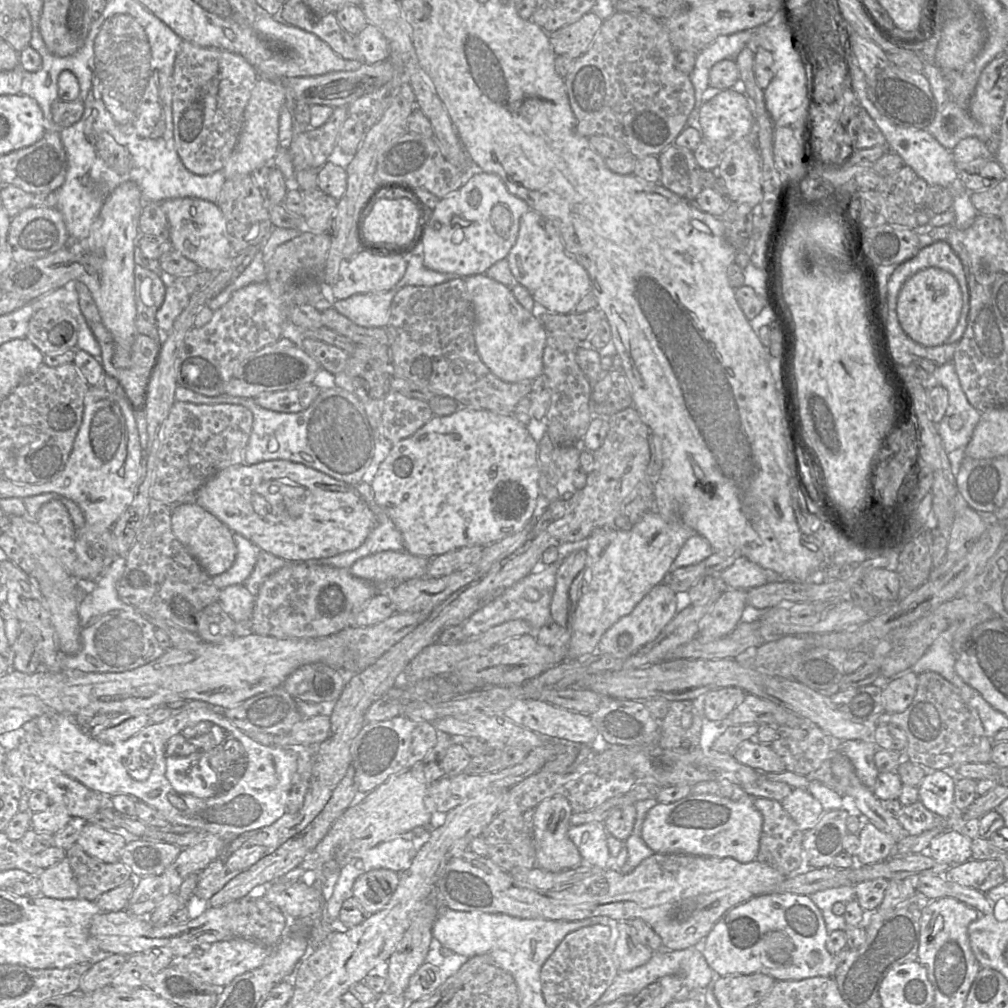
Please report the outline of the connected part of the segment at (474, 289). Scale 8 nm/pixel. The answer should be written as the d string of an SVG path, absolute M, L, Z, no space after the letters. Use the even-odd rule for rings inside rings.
M477 274L464 278L474 313L474 339L477 352L490 372L502 381L533 381L543 374L543 353L548 332L538 314L527 311L515 298L512 289Z

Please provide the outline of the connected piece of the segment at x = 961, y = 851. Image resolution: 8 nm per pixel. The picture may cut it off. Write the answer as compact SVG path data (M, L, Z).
M945 830L932 839L926 853L940 863L962 864L973 859L972 840L957 830Z

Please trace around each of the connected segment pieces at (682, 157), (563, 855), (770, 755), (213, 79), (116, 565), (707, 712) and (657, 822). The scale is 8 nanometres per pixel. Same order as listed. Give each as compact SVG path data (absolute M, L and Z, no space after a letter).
M673 143L658 155L658 160L660 184L686 200L695 201L703 188L700 184L701 168L693 151Z
M561 795L547 798L535 807L532 824L532 838L536 852L535 867L556 873L576 868L581 864L579 850L568 837L572 814L569 801Z
M746 740L738 746L732 755L739 763L757 771L780 773L786 770L784 762L769 744Z
M181 42L172 78L173 137L182 163L191 173L211 175L224 168L241 134L245 108L257 80L258 73L240 54Z
M118 556L95 582L80 581L86 592L77 607L82 647L74 655L60 654L61 671L125 672L145 665L164 654L165 650L155 639L156 627L118 594L117 583L124 572L125 564L125 557Z
M737 687L712 690L704 696L704 718L718 721L726 718L742 701L747 693Z
M712 794L688 796L671 803L657 803L648 812L641 828L641 838L656 854L690 854L725 858L731 857L740 863L749 863L756 859L763 818L753 805L753 798L745 795L739 801Z

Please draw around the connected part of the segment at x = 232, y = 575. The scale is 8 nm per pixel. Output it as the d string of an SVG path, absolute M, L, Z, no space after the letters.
M238 533L233 534L236 557L232 566L222 574L212 577L214 585L223 589L234 584L243 584L256 564L260 548Z

